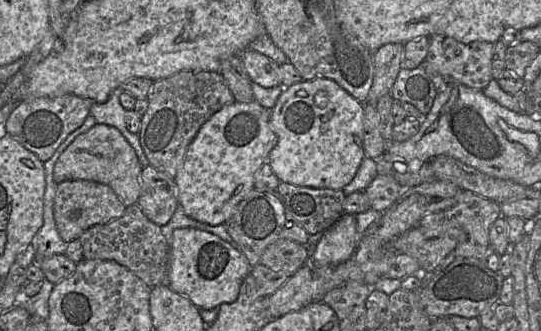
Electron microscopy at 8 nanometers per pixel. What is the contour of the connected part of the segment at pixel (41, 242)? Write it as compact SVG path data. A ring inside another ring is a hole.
M89 114L84 123L70 133L56 149L52 157L44 162L46 189L44 195L43 224L31 242L35 248L37 259L44 259L57 254L65 254L68 243L61 238L54 219L54 200L58 185L54 180L54 165L68 145L78 135L88 131L96 123L97 121L93 115Z

